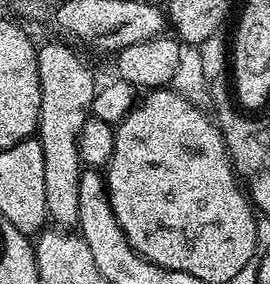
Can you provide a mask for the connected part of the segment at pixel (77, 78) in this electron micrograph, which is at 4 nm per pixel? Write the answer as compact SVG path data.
M48 43L36 52L38 81L42 89L38 138L42 145L42 166L46 172L46 209L57 228L72 229L78 224L78 185L82 164L78 153L78 137L82 125L92 114L92 102L98 82L88 63L72 47L64 43Z

